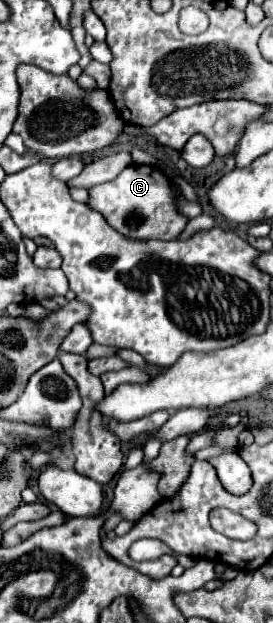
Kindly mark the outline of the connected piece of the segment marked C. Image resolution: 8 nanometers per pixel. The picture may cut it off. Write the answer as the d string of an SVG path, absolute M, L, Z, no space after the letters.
M150 165L126 167L116 179L106 181L102 185L94 185L90 189L88 205L102 213L104 219L122 235L132 239L176 239L186 219L174 211L174 203L170 203L170 183L166 183L166 175Z

